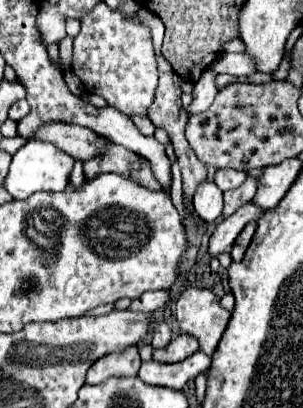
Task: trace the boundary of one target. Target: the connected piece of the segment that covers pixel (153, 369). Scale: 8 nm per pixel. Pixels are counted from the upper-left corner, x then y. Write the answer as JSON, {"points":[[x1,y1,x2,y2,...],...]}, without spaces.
{"points":[[199,350,191,358,185,358,183,362,173,364,145,362,139,370,139,378,151,386,165,386,165,388,173,388,173,390,183,390,183,386,189,380,193,380,201,372,207,372,209,364,211,364,211,358]]}

